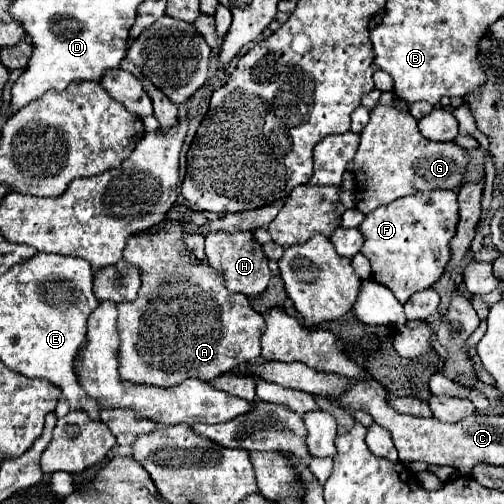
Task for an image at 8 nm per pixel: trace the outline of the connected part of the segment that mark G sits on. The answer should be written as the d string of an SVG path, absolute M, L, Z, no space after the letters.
M394 101L394 105L388 107L374 107L370 113L370 121L368 125L362 129L362 139L358 145L358 151L354 155L354 177L356 177L356 209L362 213L372 213L376 207L390 203L398 197L406 197L406 195L414 195L420 191L432 191L432 189L458 189L466 167L470 163L466 151L462 147L458 147L456 143L434 143L428 141L420 135L418 127L416 127L416 119L410 113L398 111L398 105L404 101Z

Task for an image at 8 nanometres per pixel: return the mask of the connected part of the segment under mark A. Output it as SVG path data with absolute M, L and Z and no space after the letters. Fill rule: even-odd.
M168 223L168 229L158 233L140 233L126 241L124 259L142 271L142 287L136 301L118 305L118 333L120 333L120 379L124 385L154 385L174 387L184 379L196 377L212 381L260 355L260 335L264 331L264 317L252 309L248 299L240 293L230 293L220 273L210 265L194 265L182 241L182 227Z

